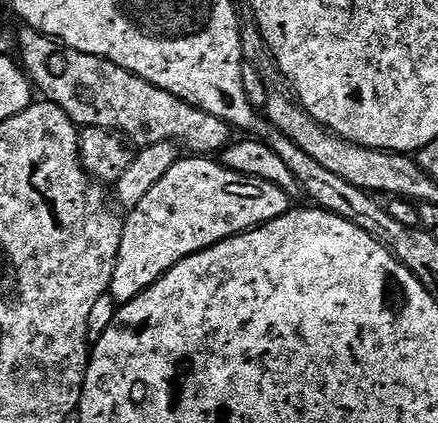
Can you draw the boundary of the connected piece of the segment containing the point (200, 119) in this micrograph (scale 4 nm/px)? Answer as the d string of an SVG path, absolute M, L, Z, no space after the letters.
M47 38L42 42L44 44L24 46L23 52L27 57L21 60L22 67L33 81L34 87L38 91L40 88L47 92L46 99L65 110L65 114L76 126L106 128L122 134L139 148L183 140L182 147L187 147L191 154L222 153L232 139L232 129L221 118L205 114L201 109L153 86L148 80L142 80L140 76L118 68L113 62L84 52L74 53L71 59L75 60L66 60L59 53L61 48L56 41Z

